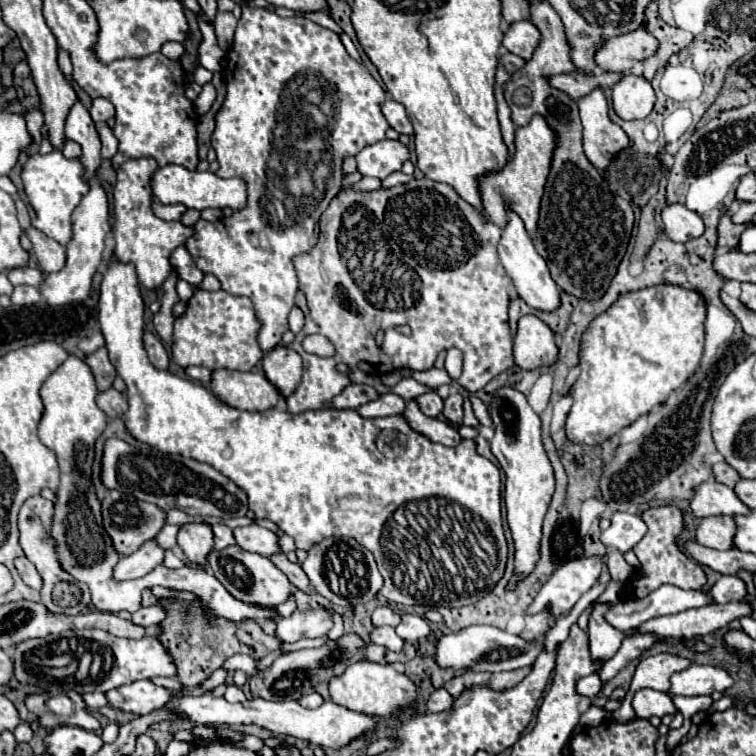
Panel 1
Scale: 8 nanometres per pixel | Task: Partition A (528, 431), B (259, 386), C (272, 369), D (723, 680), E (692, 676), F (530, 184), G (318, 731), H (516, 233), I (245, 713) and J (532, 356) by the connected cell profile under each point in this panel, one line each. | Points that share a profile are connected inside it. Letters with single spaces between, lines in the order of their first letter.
A
B
C
D E
F
G I
H
J

